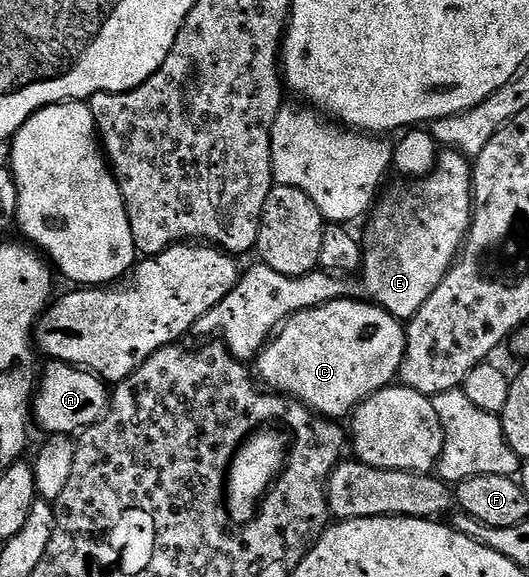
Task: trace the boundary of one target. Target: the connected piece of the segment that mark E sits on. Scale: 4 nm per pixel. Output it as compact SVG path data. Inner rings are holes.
M449 150L439 151L434 169L426 176L413 180L403 179L395 188L387 187L384 195L375 203L366 224L366 237L361 237L362 270L360 281L369 299L377 307L390 312L403 322L408 322L432 298L432 290L448 274L450 267L462 251L462 243L470 229L470 213L474 211L474 178L472 164L467 157Z

